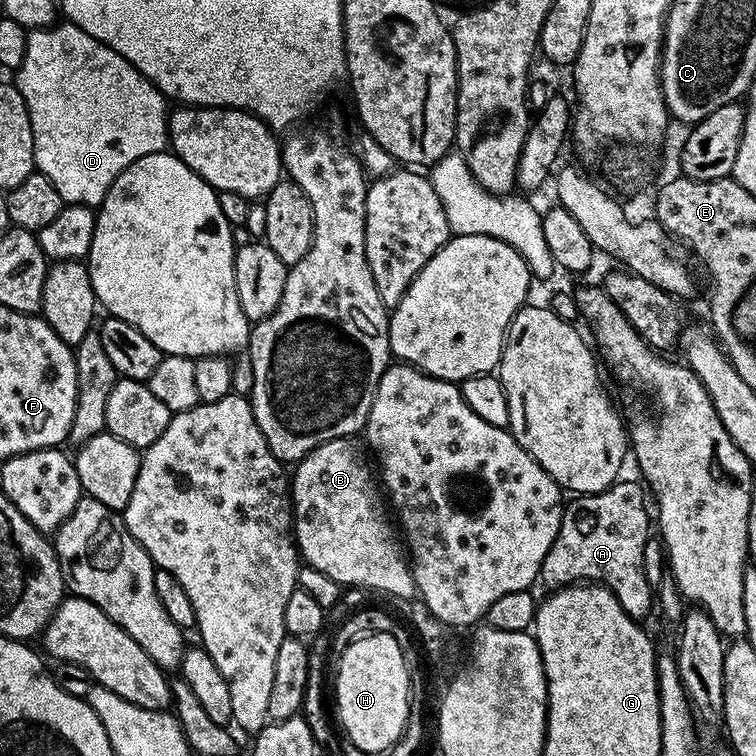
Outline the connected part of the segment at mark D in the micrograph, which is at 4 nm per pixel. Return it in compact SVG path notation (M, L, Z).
M56 22L49 28L29 31L25 38L24 61L19 68L15 69L14 76L16 76L14 77L16 88L22 94L22 98L26 102L26 110L30 114L30 126L34 134L35 171L50 180L51 185L55 190L58 190L58 194L61 195L65 204L85 204L87 208L99 209L101 202L104 201L110 190L110 186L114 186L118 174L122 174L122 170L126 170L126 166L138 162L138 158L146 158L146 154L162 152L169 147L168 118L170 107L168 108L169 101L164 93L151 80L147 80L130 62L126 62L126 58L122 58L122 54L110 50L110 46L98 42L98 38L90 38L90 34L86 34L86 30L82 30L78 26L67 22Z

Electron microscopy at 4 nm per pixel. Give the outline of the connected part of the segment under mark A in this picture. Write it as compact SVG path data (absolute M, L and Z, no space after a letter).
M623 480L610 485L604 492L580 494L565 503L560 529L542 562L538 580L548 590L571 586L577 582L603 584L616 595L622 610L626 610L632 620L644 622L652 608L654 612L654 586L644 573L644 547L650 535L648 508L644 505L645 489L640 489L632 480Z

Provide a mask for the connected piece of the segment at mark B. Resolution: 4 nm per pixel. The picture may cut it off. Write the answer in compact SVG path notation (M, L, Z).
M346 436L334 438L310 450L310 454L306 454L295 465L296 473L293 471L290 476L290 495L294 509L294 543L304 564L314 566L314 570L322 570L322 574L330 574L330 578L334 578L334 582L341 586L353 584L356 588L373 588L376 592L389 592L392 596L415 597L416 583L406 559L405 549L401 541L400 544L396 541L397 529L386 511L381 493L372 492L374 472L373 469L372 472L368 469L369 457L365 449L360 449L356 442L355 439Z

